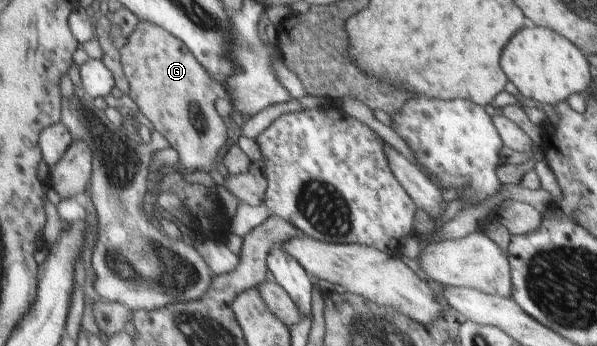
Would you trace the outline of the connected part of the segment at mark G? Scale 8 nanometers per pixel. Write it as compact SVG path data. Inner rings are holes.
M141 19L121 50L121 61L131 89L129 98L179 155L176 167L183 171L215 168L216 156L228 140L228 128L214 102L212 77L187 44L159 24Z

